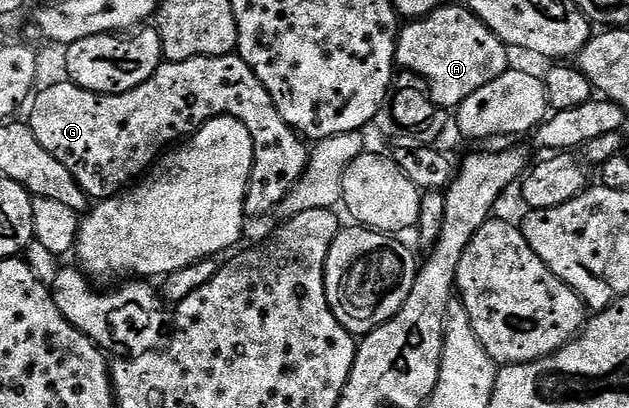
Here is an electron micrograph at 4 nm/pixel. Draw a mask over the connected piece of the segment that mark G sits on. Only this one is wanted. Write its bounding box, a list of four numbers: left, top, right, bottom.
[29,53,308,219]

